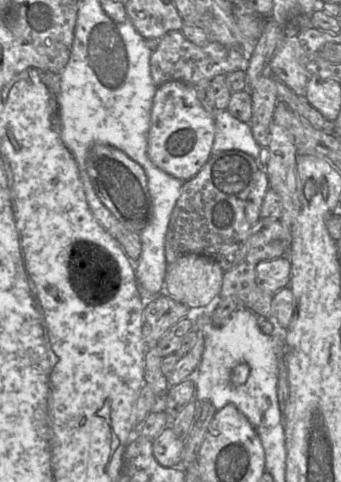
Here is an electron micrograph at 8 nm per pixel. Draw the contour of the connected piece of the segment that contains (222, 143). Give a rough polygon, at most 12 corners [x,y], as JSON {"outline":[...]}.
{"outline":[[214,110],[211,155],[240,150],[259,158],[262,148],[249,123]]}

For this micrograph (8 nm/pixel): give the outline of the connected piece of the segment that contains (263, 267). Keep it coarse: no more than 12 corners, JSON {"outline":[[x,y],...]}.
{"outline":[[288,256],[260,261],[256,283],[274,295],[288,287]]}

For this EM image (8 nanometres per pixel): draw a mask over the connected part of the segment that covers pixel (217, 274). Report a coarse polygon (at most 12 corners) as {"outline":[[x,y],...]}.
{"outline":[[188,254],[167,265],[164,293],[189,309],[214,305],[224,271]]}

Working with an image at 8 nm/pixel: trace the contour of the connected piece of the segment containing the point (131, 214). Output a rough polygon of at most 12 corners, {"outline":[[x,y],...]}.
{"outline":[[95,143],[86,171],[120,223],[140,234],[152,219],[144,169]]}

